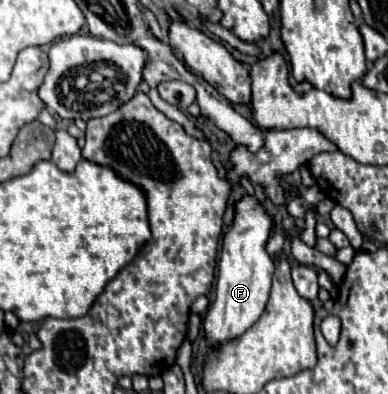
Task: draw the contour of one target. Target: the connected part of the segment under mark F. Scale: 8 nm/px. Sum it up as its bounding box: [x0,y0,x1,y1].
[203,195,273,347]

